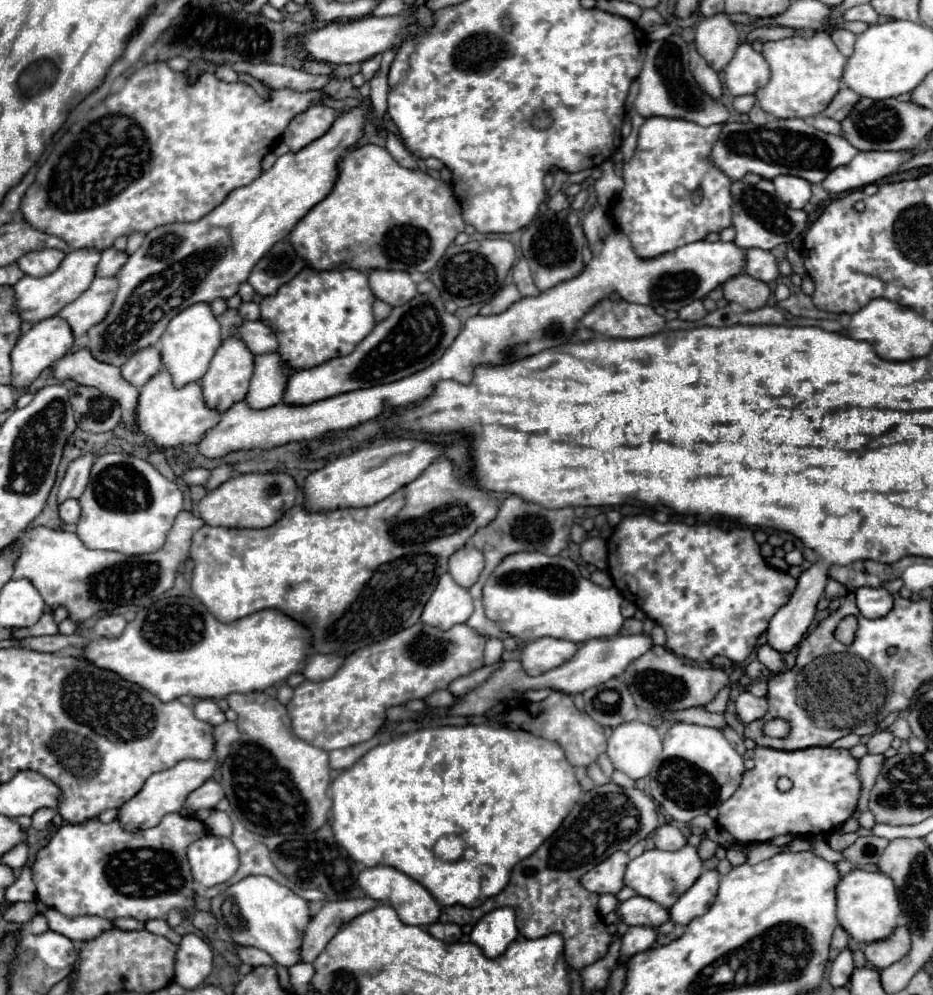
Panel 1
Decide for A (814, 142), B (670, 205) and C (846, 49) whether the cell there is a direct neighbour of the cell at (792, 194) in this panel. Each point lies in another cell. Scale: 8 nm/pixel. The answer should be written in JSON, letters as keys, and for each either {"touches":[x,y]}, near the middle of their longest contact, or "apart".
{"A":{"touches":[793,176]},"B":"apart","C":"apart"}

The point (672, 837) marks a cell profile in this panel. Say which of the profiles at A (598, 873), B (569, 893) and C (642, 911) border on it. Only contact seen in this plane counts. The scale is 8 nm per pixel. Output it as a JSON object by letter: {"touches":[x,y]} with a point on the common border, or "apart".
{"A":"apart","B":{"touches":[655,829]},"C":"apart"}

